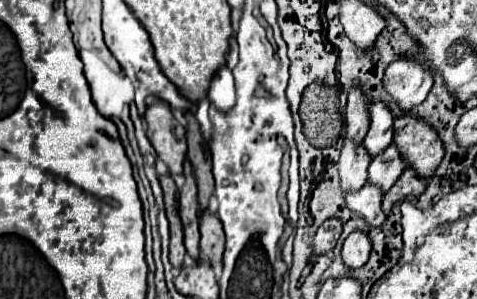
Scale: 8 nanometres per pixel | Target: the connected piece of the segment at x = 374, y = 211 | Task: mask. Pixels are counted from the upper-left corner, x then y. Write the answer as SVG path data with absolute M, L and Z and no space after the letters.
M364 184L358 192L346 192L348 208L356 214L360 214L370 226L378 226L386 220L386 214L382 212L382 188L376 184Z

